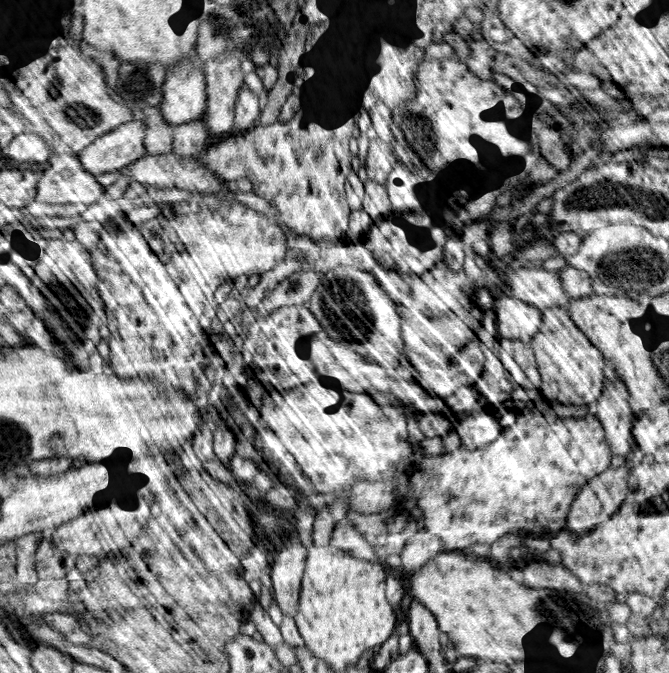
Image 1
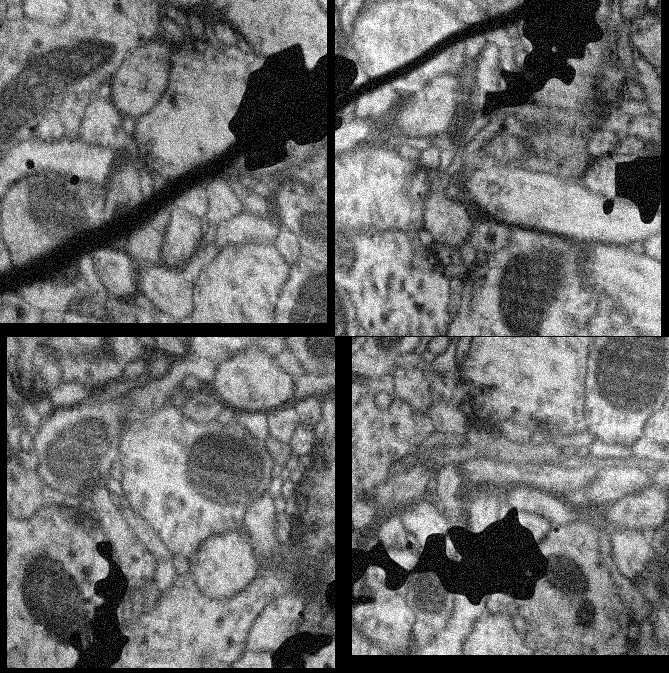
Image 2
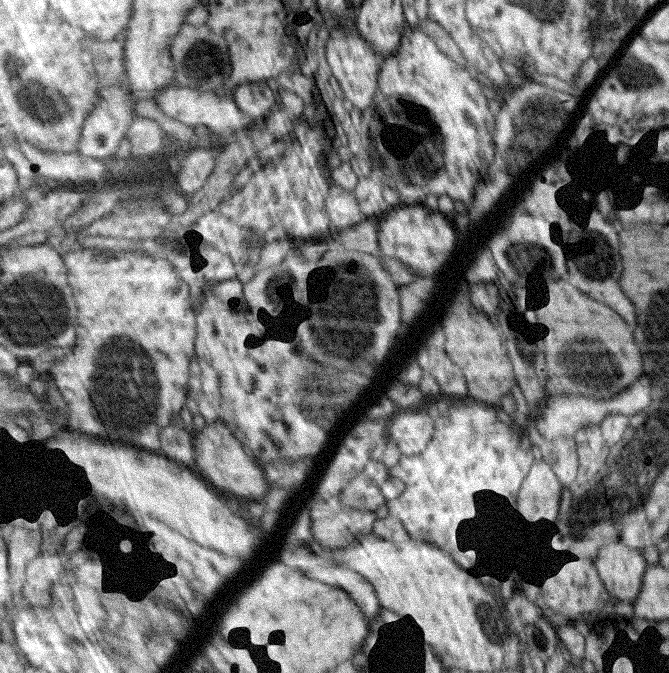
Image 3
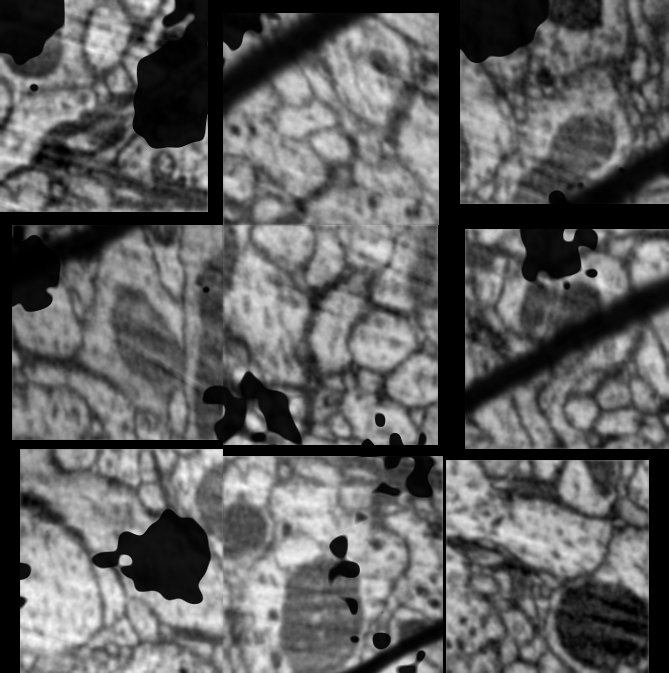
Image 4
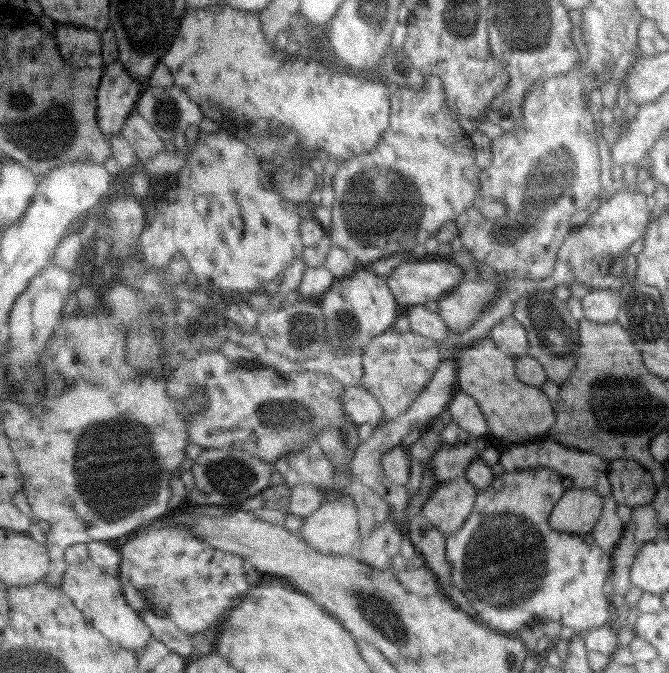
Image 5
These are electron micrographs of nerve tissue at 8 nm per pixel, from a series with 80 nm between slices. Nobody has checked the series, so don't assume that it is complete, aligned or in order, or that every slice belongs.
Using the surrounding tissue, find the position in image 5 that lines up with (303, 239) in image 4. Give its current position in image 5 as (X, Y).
(592, 509)

